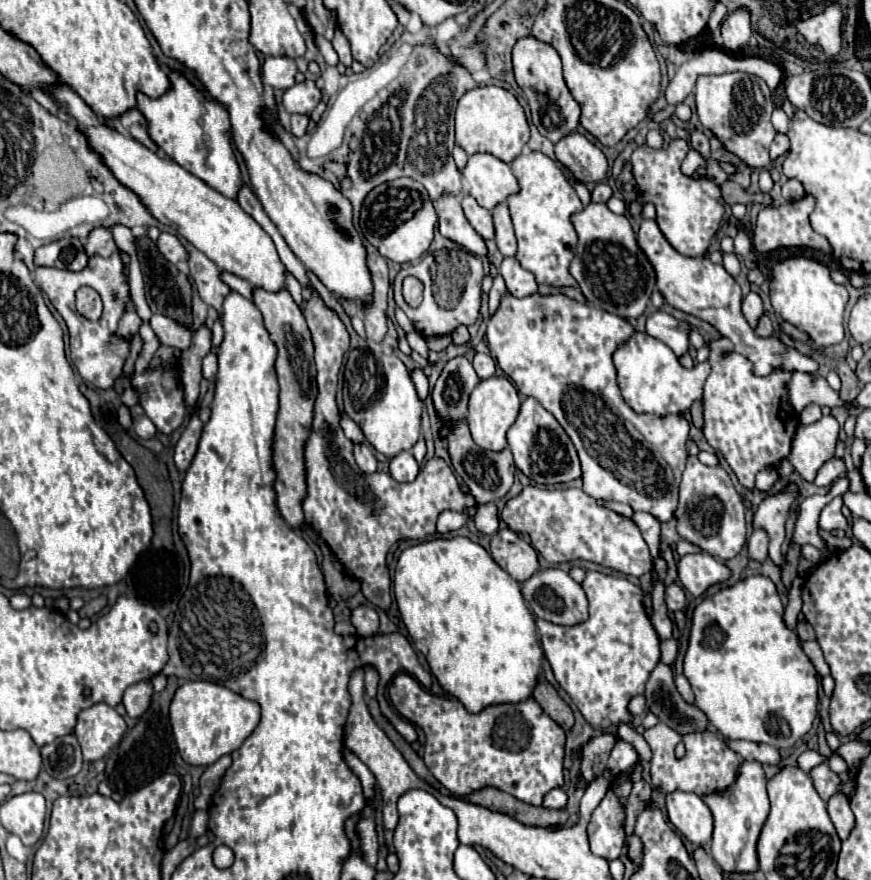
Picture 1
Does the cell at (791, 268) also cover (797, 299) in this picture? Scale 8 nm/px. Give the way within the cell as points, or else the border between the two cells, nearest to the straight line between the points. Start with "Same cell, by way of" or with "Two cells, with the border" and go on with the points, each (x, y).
Same cell, by way of (800, 283)

